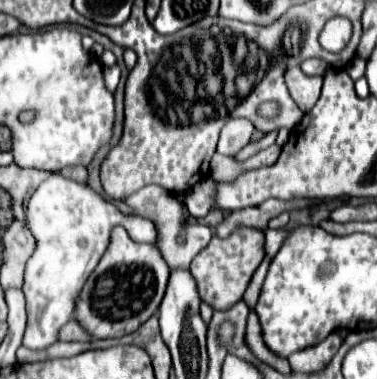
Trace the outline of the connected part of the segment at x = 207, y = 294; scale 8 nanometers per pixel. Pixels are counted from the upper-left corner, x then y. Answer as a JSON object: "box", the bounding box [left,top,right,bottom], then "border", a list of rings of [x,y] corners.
{"box":[190,226,266,310],"border":[[[238,226],[226,240],[212,238],[206,250],[202,250],[190,266],[200,298],[208,302],[214,310],[226,310],[238,300],[242,300],[252,274],[256,272],[256,268],[264,258],[266,252],[264,242],[266,242],[264,230],[250,228],[250,226]]]}

